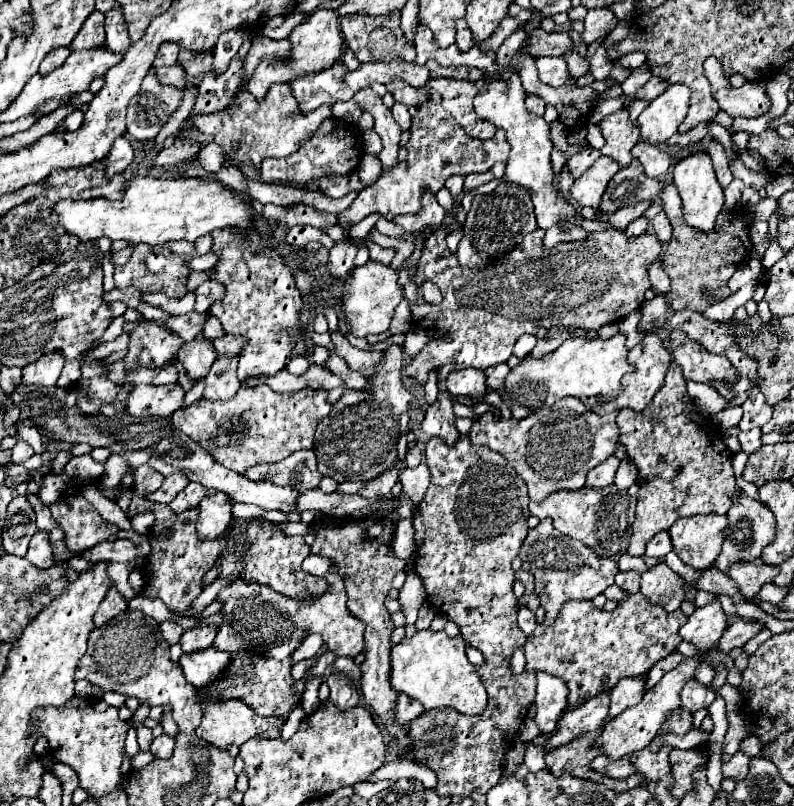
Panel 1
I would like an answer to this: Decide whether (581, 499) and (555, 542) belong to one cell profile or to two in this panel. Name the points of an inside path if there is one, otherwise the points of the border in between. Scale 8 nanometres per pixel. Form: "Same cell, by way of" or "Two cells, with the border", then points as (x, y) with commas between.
Two cells, with the border (541, 521), (546, 518), (551, 519), (554, 528), (559, 530), (564, 536), (579, 540), (601, 557), (611, 558), (614, 562), (618, 563)

